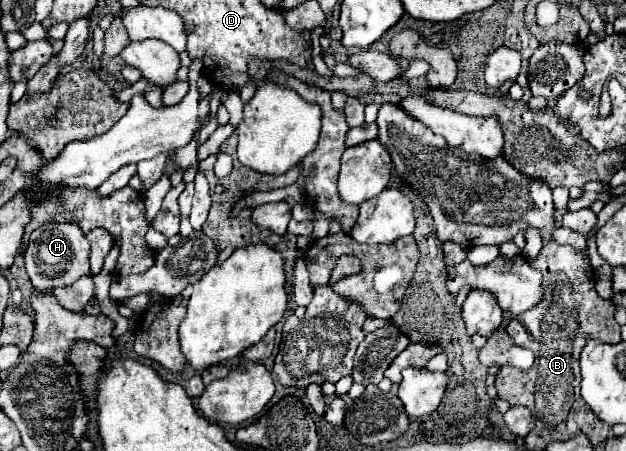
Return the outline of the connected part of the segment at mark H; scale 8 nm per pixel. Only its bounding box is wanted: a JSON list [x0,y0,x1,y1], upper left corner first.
[24,223,90,289]

